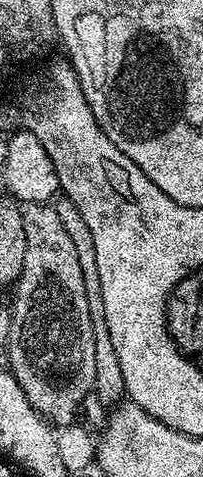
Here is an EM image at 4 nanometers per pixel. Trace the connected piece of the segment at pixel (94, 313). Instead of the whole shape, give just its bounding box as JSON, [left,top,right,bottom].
[54,199,127,406]

